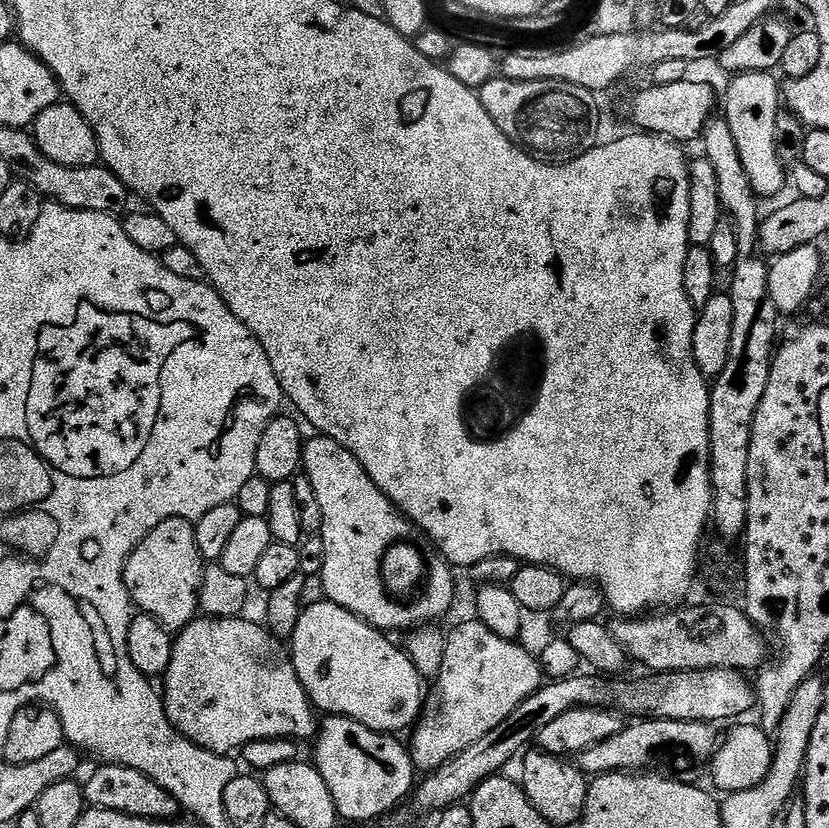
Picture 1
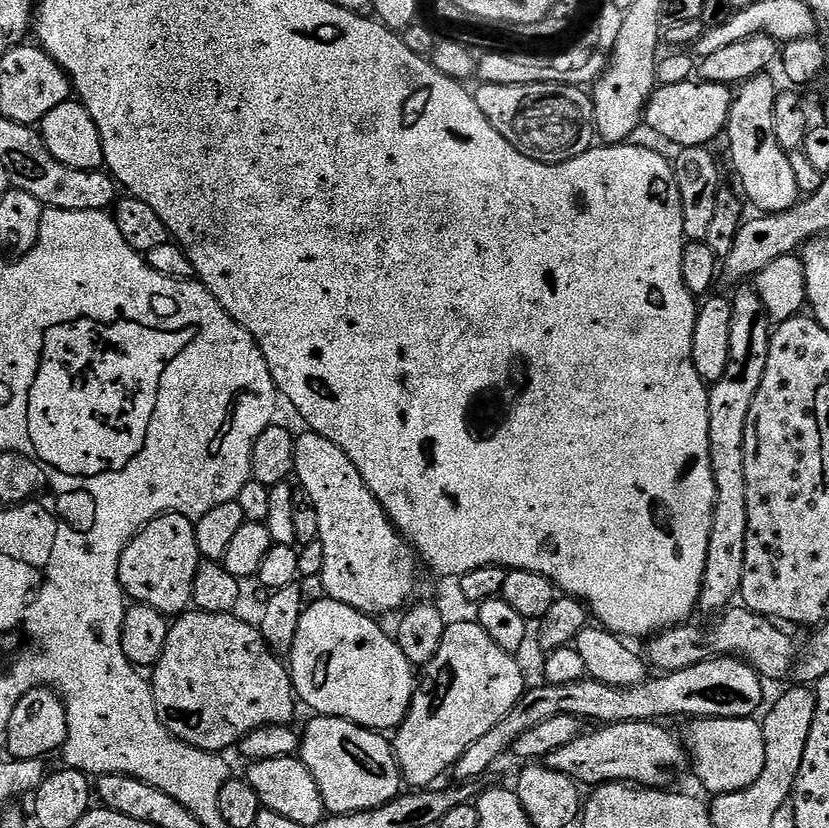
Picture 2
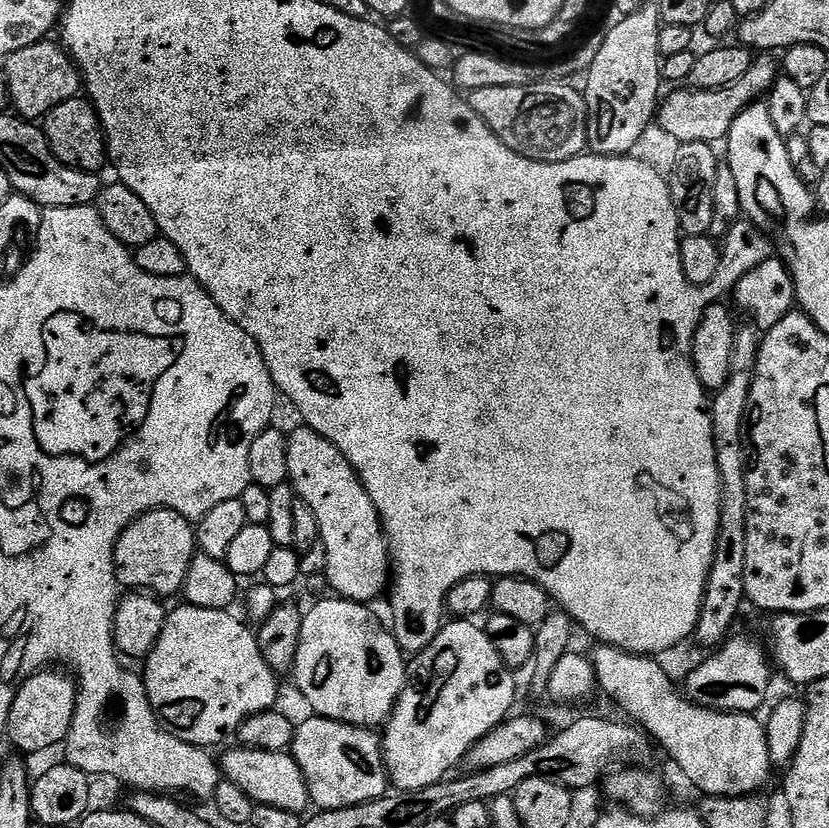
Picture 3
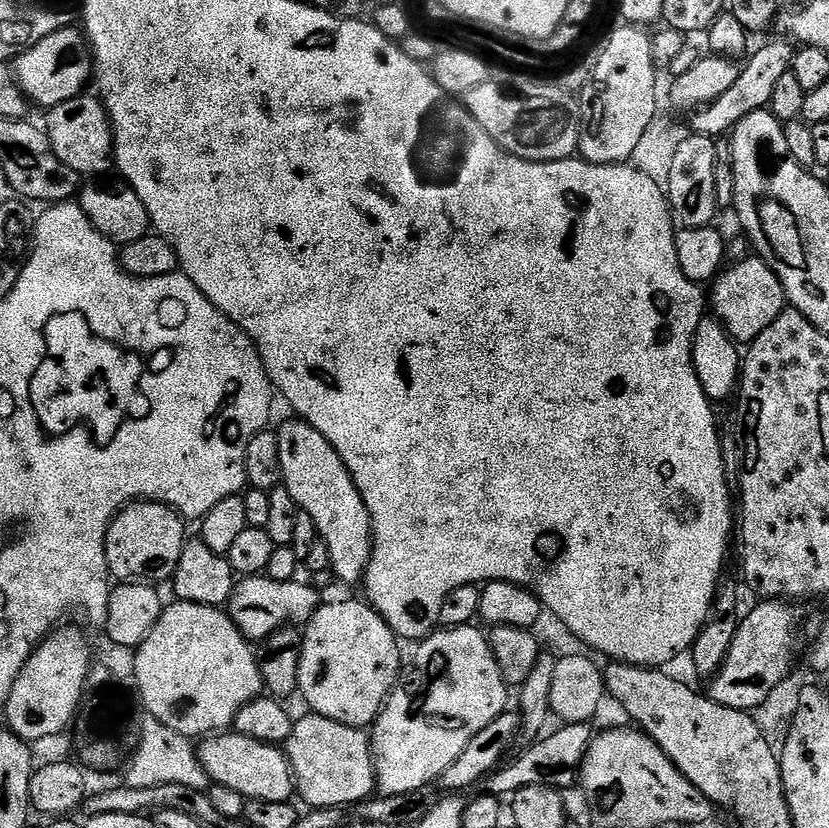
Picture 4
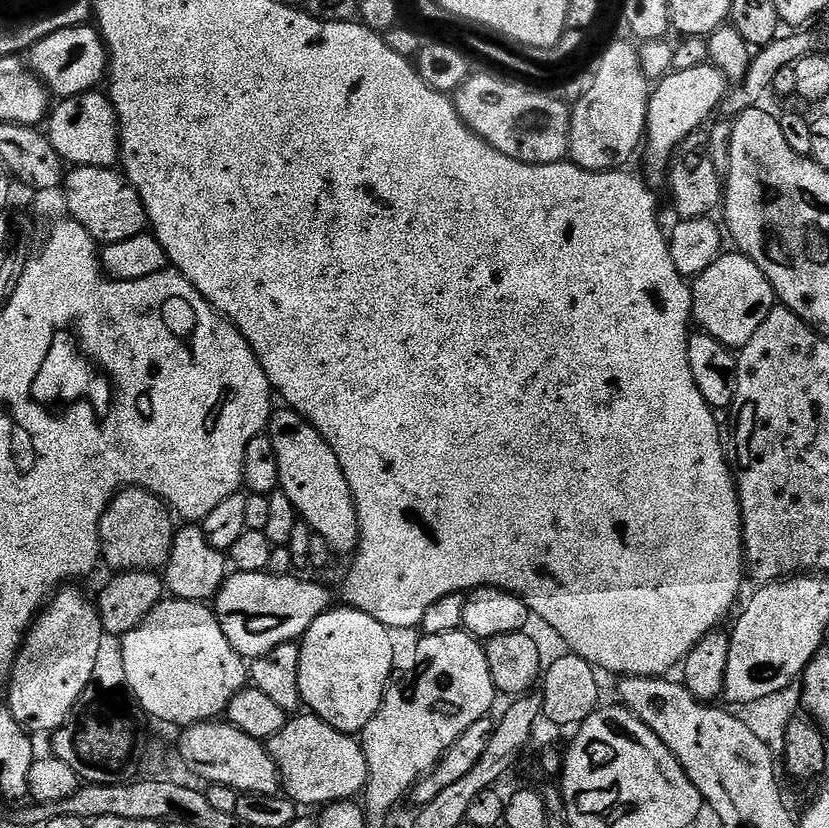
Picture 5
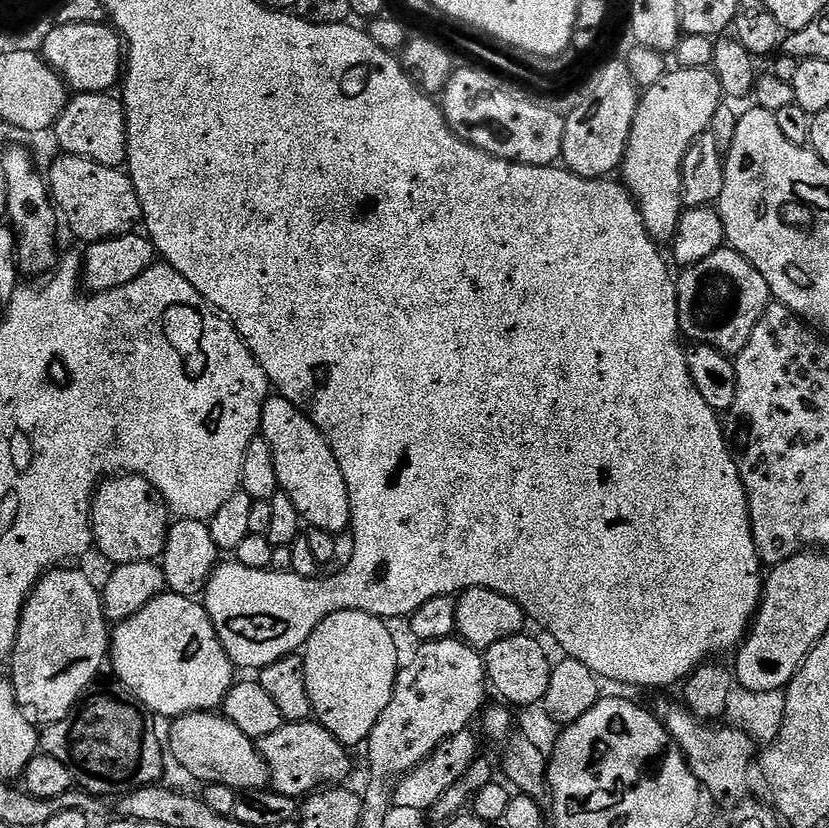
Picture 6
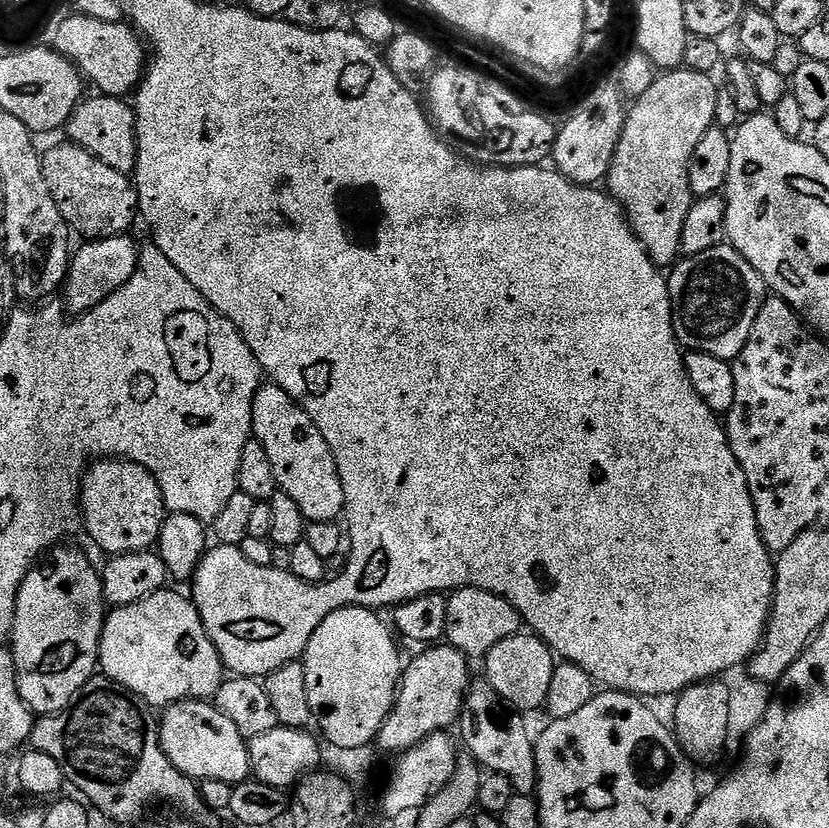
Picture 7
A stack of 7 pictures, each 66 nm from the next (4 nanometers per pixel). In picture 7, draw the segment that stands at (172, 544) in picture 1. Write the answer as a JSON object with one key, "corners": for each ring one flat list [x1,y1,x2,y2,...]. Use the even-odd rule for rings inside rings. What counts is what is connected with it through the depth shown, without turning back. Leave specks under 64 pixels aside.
{"corners":[[101,458,84,473,84,483,80,486,80,514,82,528,88,536,109,557,130,554,131,552,147,552,160,539,162,522,166,515,162,490,155,476,151,476,142,465,133,460]]}

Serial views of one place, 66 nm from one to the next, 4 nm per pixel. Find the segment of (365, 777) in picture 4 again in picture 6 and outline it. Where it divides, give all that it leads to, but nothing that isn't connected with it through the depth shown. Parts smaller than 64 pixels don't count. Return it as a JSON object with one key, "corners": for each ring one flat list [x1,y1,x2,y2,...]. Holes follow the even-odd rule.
{"corners":[[303,720,297,724,286,722,278,730,274,730,274,734,266,734,266,738,258,742,258,747,260,757,268,767,271,787,275,788,278,794,286,794,293,798,307,798,325,786,336,786,347,781,344,779,352,768,352,760,348,757,349,749,340,744,338,738,330,734,330,730,326,730,319,722,312,720]]}

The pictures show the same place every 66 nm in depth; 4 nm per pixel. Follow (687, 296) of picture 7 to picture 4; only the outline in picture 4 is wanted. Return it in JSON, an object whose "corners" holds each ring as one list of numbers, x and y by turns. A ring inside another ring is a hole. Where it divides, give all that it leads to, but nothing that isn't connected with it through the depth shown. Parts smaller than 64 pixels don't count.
{"corners":[[755,254,737,259,735,263,733,268,725,267,711,281,710,308,716,311,713,312,715,319,724,325,733,340,747,346,786,310,784,287,782,282,778,282,778,274,774,274,774,270,770,270,770,266,766,266,766,262]]}

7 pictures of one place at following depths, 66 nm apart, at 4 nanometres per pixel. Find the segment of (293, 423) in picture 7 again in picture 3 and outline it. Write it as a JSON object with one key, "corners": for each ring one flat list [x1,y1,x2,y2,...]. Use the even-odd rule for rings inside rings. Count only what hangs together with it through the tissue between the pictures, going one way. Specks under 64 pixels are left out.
{"corners":[[307,426,287,433,286,466,288,483,297,497,318,518,320,543,326,546,328,587,337,597,357,602,372,602,375,596,385,595,390,582,390,549,380,524,378,510,366,494,366,486,350,462,322,434]]}

